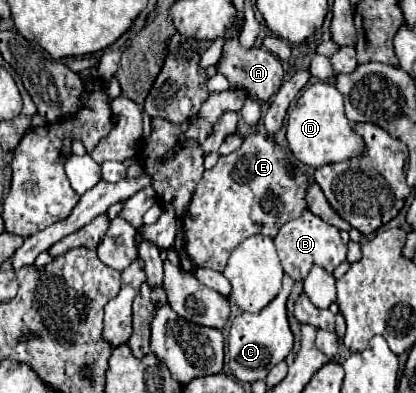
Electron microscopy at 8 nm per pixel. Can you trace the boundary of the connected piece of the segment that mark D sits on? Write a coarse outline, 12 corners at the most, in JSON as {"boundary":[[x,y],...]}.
{"boundary":[[315,81],[289,113],[287,143],[315,169],[359,157],[363,139],[335,85]]}

